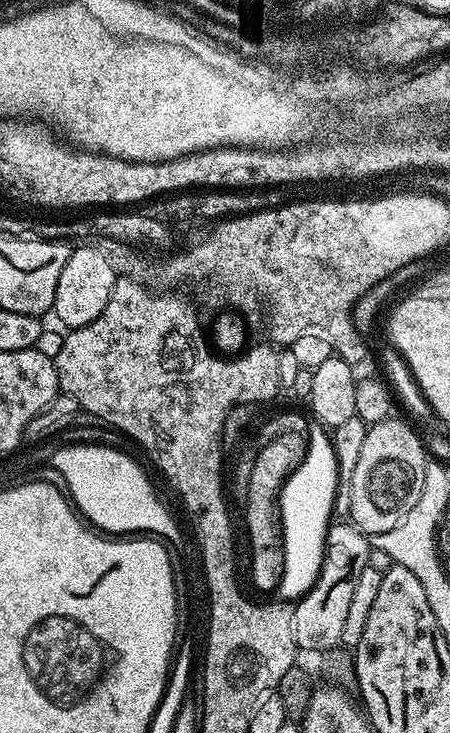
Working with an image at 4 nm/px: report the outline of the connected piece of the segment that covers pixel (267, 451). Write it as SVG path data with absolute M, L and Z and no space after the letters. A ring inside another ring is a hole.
M282 434L255 453L248 485L244 488L244 528L252 551L252 584L260 592L275 593L284 573L284 524L280 521L280 491L306 458L307 439L298 434Z

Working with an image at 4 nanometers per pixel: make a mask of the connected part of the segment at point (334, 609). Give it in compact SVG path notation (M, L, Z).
M332 522L324 539L324 561L318 578L306 595L295 601L292 610L294 642L301 653L324 652L337 647L342 638L342 625L354 595L354 586L362 570L368 568L368 556L372 552L369 537L351 522Z

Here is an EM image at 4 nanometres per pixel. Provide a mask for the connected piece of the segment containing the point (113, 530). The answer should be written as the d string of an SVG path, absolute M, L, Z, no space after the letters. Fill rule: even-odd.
M69 444L60 446L50 464L66 478L71 503L93 529L113 540L152 540L152 530L177 540L172 523L145 484L149 473L134 460L131 455L102 445Z

